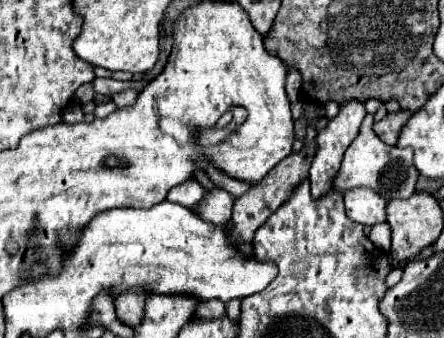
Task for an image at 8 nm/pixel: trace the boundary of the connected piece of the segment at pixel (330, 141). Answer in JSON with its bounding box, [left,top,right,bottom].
[310,100,366,200]

